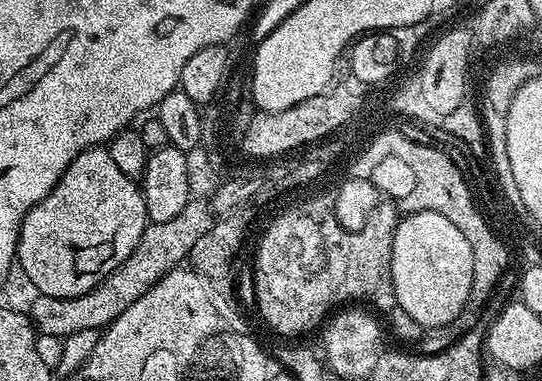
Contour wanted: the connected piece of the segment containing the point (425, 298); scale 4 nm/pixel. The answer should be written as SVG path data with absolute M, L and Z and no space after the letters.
M439 212L404 216L394 232L390 273L398 304L418 328L444 326L464 310L472 290L472 246Z

